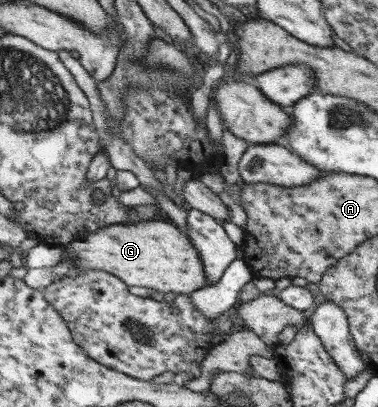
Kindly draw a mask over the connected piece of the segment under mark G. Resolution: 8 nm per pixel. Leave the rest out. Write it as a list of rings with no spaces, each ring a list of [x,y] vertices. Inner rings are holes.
[[[147,220],[142,221],[142,223],[136,223],[136,225],[118,223],[100,227],[96,231],[78,231],[76,239],[60,245],[60,248],[62,248],[60,262],[64,258],[70,258],[72,264],[74,264],[74,269],[64,276],[73,277],[78,272],[84,272],[84,270],[102,270],[121,279],[128,288],[147,287],[163,294],[170,291],[170,293],[186,294],[187,296],[192,291],[206,286],[206,276],[204,276],[204,268],[202,268],[202,262],[198,258],[198,252],[190,244],[186,233],[177,228],[169,220]]]

